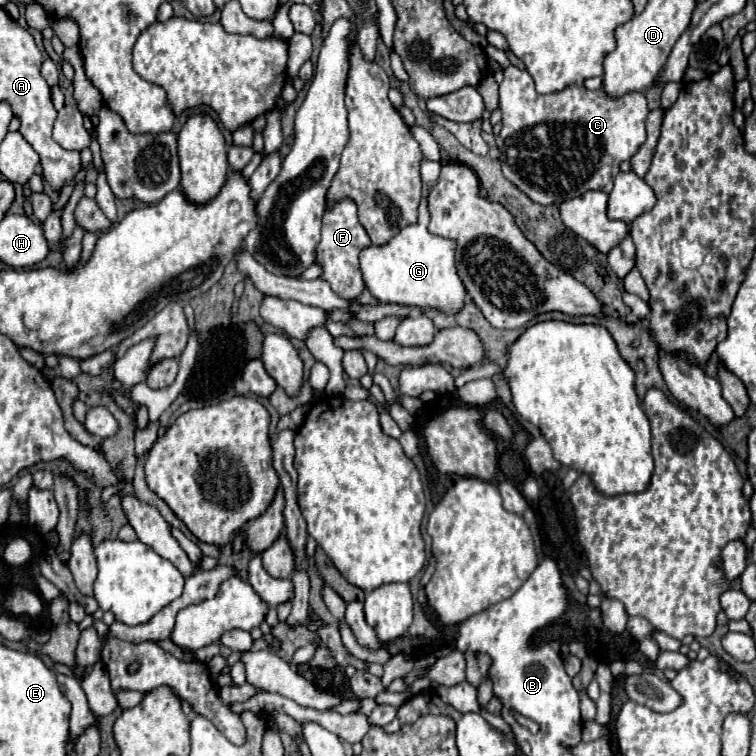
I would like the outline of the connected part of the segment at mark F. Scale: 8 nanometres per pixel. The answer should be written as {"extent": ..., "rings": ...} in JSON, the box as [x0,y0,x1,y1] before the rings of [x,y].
{"extent":[316,199,370,299],"rings":[[[350,199],[340,201],[334,205],[334,209],[326,211],[322,217],[322,239],[318,243],[318,257],[316,263],[324,267],[322,279],[330,283],[330,287],[342,295],[344,299],[356,299],[356,295],[362,293],[364,281],[360,275],[360,265],[358,265],[358,255],[364,247],[370,245],[370,237],[364,231],[364,227],[358,223],[356,217],[356,205]]]}

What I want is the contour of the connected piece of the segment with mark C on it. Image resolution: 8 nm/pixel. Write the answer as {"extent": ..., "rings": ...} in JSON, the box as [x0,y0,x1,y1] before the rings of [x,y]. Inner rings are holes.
{"extent":[496,65,650,205],"rings":[[[514,65],[504,69],[504,81],[500,83],[500,109],[502,109],[502,131],[496,139],[500,149],[500,163],[504,177],[526,193],[534,203],[550,205],[562,203],[564,199],[578,197],[590,189],[610,193],[612,179],[620,173],[620,163],[628,161],[646,139],[646,117],[650,113],[646,97],[640,91],[628,93],[620,99],[610,99],[604,91],[590,91],[582,85],[568,85],[562,91],[540,95],[534,89],[534,79],[528,71]]]}

